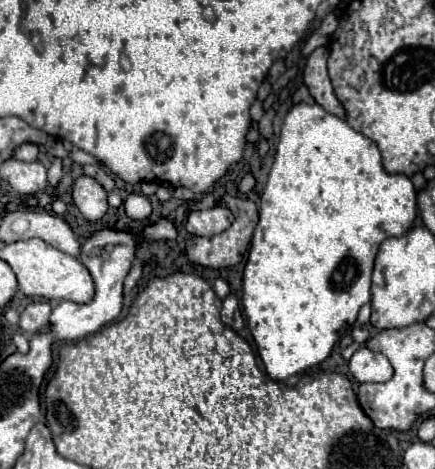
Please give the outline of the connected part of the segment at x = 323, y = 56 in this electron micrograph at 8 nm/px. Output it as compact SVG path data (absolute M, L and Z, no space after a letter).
M328 47L314 49L306 61L302 79L304 79L304 85L308 87L310 95L316 99L318 105L322 105L328 113L334 113L334 115L344 119L344 109L338 103L338 99L332 91L332 83L328 79L326 59L328 59Z

